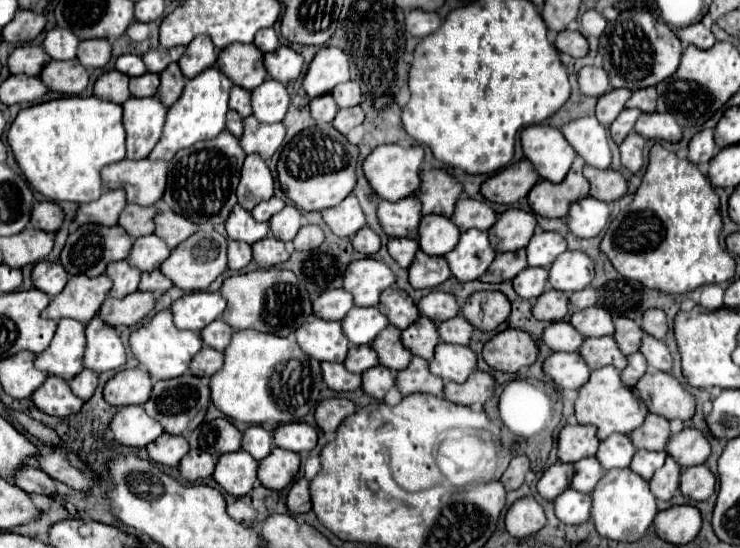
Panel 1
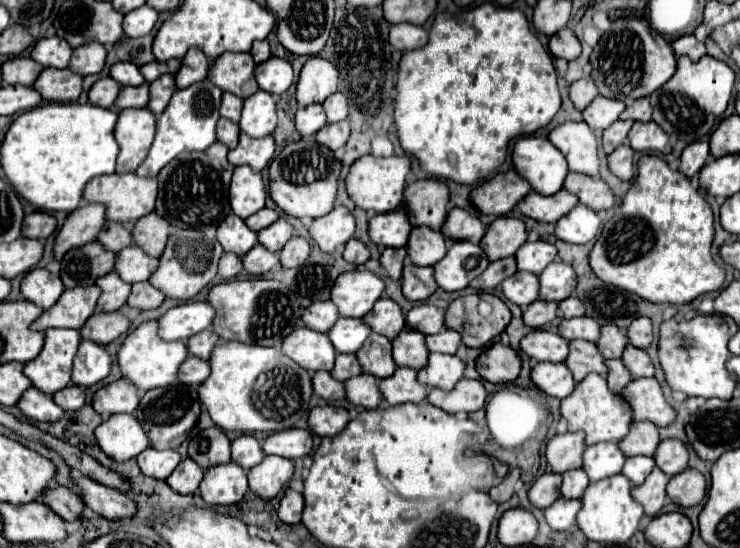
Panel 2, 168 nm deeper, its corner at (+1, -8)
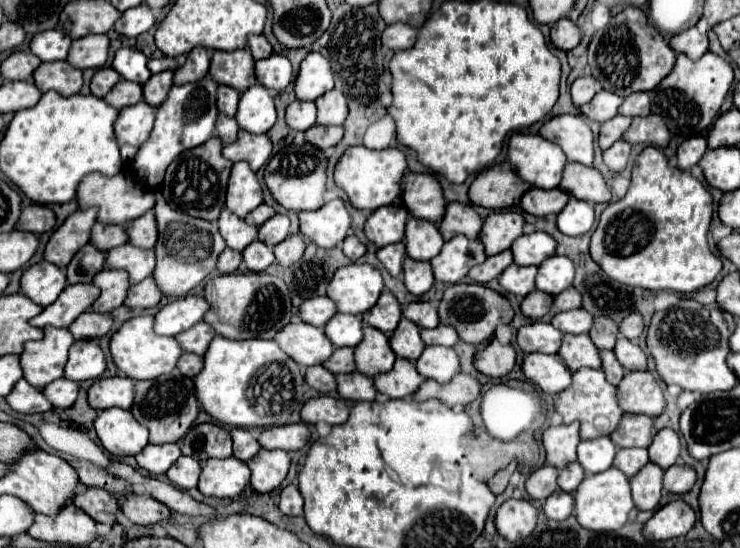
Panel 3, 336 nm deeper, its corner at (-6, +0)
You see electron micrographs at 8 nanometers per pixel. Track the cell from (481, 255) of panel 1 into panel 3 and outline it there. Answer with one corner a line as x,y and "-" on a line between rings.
455,235
443,245
441,253
431,259
431,265
437,281
459,283
467,277
471,267
483,263
485,259
485,247
479,239
471,241
465,239
465,235

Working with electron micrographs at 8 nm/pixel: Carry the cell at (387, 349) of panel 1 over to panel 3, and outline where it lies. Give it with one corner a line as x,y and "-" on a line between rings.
365,325
365,337
355,347
355,363
357,369
365,375
379,375
393,369
395,353
389,347
389,339
383,331
377,331
371,325

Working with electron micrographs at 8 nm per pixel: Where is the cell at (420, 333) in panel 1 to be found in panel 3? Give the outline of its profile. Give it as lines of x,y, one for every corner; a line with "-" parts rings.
405,317
401,319
399,327
393,331
389,345
397,357
405,357
411,361
417,361
425,349
425,343
421,343
421,329

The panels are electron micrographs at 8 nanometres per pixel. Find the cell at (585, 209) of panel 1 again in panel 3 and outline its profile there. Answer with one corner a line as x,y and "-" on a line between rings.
569,199
565,209
557,215
557,227
563,235
585,235
591,231
595,223
595,211
593,205
581,199

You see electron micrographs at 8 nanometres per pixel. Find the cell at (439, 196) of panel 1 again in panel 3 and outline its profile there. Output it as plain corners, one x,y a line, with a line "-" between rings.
409,173
403,179
403,203
413,217
441,223
445,215
443,189
431,173

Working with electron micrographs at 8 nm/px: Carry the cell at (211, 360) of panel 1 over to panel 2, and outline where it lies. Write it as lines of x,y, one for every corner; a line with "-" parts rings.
194,355
186,357
182,367
178,367
178,379
184,385
200,385
210,373
210,365
204,359
198,359

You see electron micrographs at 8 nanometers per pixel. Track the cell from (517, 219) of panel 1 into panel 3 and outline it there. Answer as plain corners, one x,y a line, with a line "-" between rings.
499,211
491,213
485,219
479,239
485,245
487,255
497,255
505,249
511,249
513,241
523,235
525,219
517,211

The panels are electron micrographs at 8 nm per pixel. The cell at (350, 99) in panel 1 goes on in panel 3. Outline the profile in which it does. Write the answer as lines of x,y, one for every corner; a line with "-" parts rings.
337,89
327,91
315,103
317,103
317,123
321,125
341,125
349,115
347,97
341,95
341,91

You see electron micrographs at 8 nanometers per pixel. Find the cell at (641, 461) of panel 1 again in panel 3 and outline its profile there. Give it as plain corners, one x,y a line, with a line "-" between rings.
619,449
613,461
613,465
629,477
637,475
637,471
641,471
641,467
645,467
647,463
649,463
647,449

